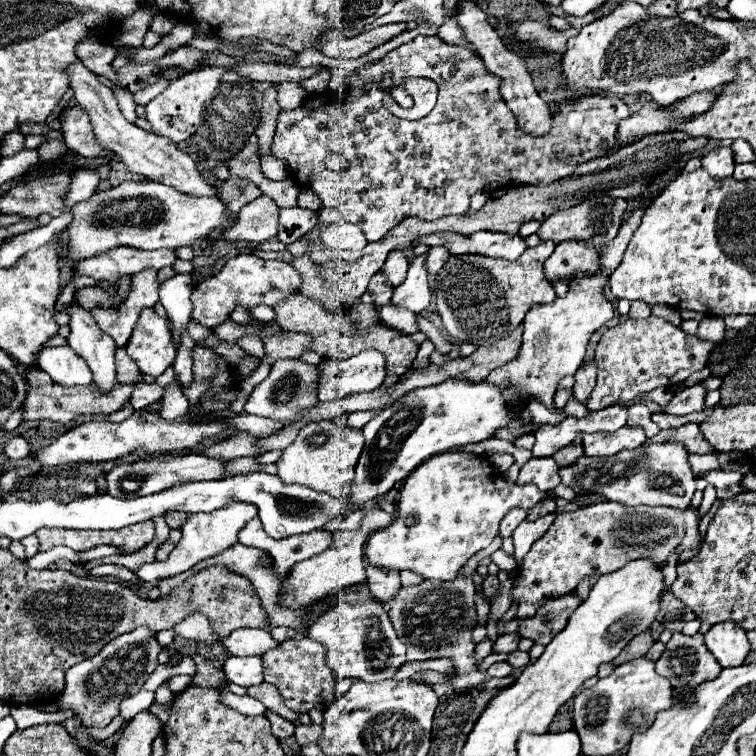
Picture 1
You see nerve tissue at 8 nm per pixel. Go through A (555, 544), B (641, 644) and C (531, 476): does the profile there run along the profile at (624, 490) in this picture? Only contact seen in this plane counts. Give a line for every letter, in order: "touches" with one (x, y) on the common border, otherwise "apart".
A: touches (646, 505)
B: apart
C: touches (559, 475)

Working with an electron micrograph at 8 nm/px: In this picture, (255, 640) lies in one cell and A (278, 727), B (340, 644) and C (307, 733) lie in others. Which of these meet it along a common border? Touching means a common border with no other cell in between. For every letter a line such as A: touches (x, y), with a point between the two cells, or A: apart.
A: apart
B: apart
C: apart

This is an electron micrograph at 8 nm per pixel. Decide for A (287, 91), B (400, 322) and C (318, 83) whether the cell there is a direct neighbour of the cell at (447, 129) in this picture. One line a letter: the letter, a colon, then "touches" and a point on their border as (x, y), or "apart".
A: touches (296, 107)
B: apart
C: touches (319, 93)

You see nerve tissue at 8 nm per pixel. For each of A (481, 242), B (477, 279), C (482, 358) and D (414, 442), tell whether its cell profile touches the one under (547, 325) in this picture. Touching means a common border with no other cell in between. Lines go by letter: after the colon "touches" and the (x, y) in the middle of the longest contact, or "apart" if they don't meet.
A: apart
B: touches (537, 304)
C: touches (512, 359)
D: touches (503, 390)

